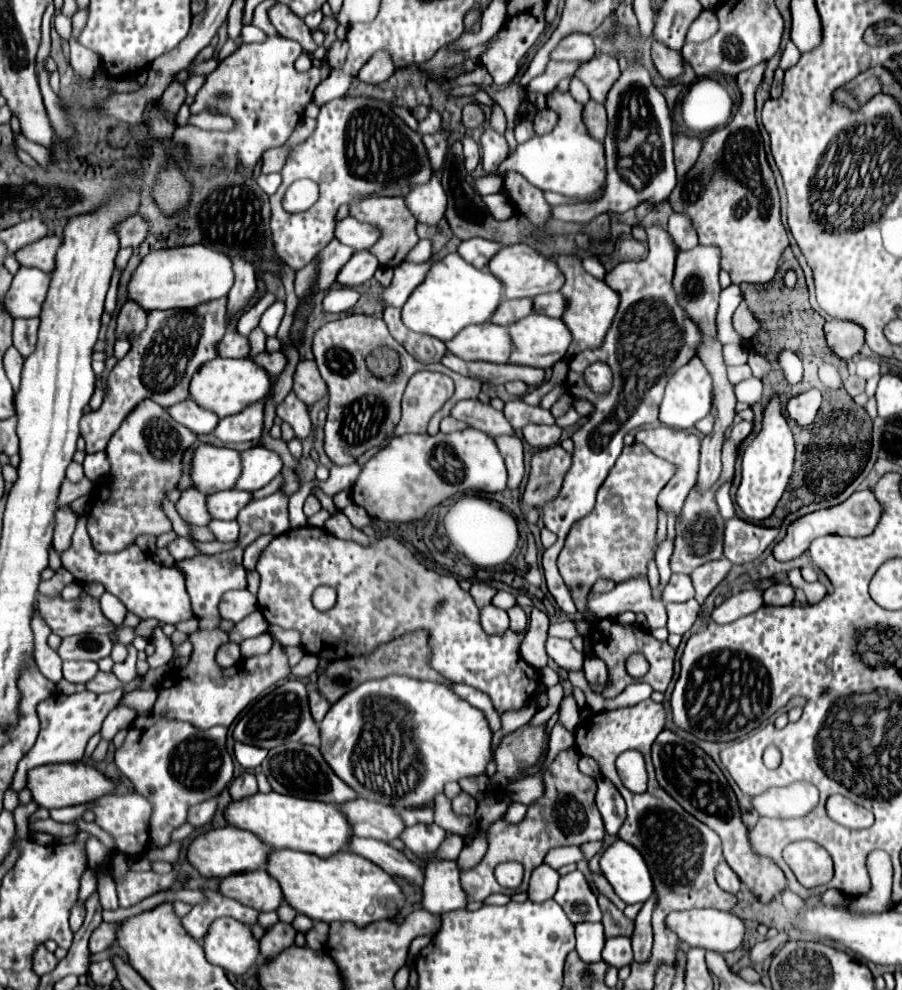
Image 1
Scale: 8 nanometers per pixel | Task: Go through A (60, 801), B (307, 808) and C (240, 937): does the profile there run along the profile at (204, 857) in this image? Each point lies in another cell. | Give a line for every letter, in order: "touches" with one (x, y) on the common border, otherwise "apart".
A: apart
B: touches (252, 833)
C: apart

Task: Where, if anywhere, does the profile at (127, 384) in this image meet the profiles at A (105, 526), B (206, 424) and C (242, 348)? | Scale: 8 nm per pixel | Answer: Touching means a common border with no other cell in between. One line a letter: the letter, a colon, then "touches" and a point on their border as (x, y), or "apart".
A: touches (130, 412)
B: touches (177, 403)
C: touches (219, 342)

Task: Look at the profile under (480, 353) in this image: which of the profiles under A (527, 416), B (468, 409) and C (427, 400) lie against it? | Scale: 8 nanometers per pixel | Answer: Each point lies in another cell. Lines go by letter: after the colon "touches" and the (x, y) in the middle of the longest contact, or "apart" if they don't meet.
A: apart
B: apart
C: apart

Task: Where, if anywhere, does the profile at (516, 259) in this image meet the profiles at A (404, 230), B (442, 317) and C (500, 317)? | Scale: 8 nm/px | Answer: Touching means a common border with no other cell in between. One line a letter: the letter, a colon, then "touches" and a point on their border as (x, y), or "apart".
A: apart
B: touches (498, 279)
C: touches (518, 298)

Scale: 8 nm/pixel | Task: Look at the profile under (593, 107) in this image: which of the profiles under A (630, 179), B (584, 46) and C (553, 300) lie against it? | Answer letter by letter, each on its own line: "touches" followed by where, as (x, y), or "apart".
A: touches (607, 121)
B: apart
C: apart

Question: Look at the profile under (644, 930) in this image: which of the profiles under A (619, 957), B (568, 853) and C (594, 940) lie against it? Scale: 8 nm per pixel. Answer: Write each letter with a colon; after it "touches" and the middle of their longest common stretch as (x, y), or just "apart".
A: touches (632, 950)
B: apart
C: apart

